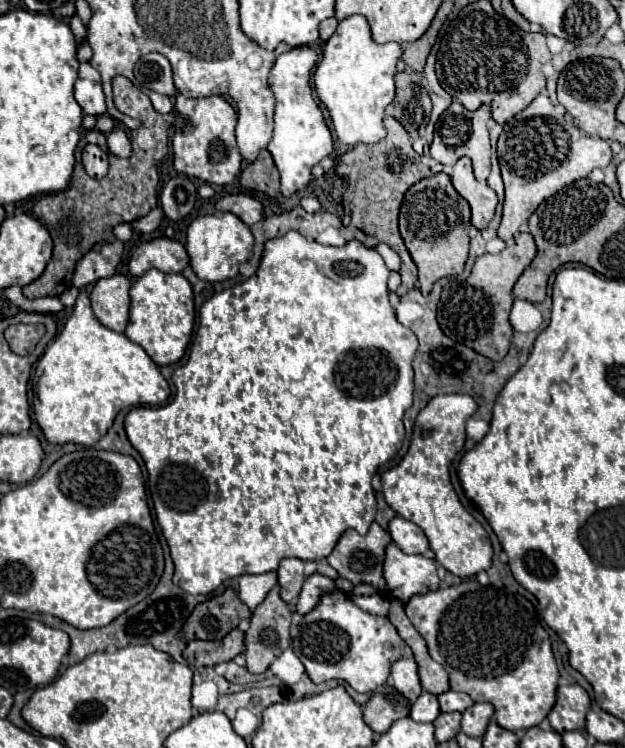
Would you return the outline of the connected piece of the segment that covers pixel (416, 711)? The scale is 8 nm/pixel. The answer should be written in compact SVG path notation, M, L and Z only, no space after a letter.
M422 692L410 708L410 718L416 722L434 722L438 718L438 714L440 714L438 700L430 692Z

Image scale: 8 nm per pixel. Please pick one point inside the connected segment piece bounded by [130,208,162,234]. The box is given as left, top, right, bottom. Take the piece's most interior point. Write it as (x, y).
(149, 223)

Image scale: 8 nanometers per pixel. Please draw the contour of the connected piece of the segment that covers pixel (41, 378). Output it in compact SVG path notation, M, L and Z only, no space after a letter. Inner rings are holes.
M80 290L72 316L68 318L64 330L48 344L44 356L38 360L34 370L36 396L32 400L36 422L42 428L50 444L96 444L112 426L116 414L130 406L160 406L170 396L170 386L160 374L158 366L150 356L124 334L104 328L92 314L88 292Z

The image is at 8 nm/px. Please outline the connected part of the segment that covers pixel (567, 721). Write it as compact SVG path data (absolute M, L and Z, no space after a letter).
M578 684L558 686L556 704L548 714L548 720L556 732L584 730L588 710L590 710L590 696L582 686Z

